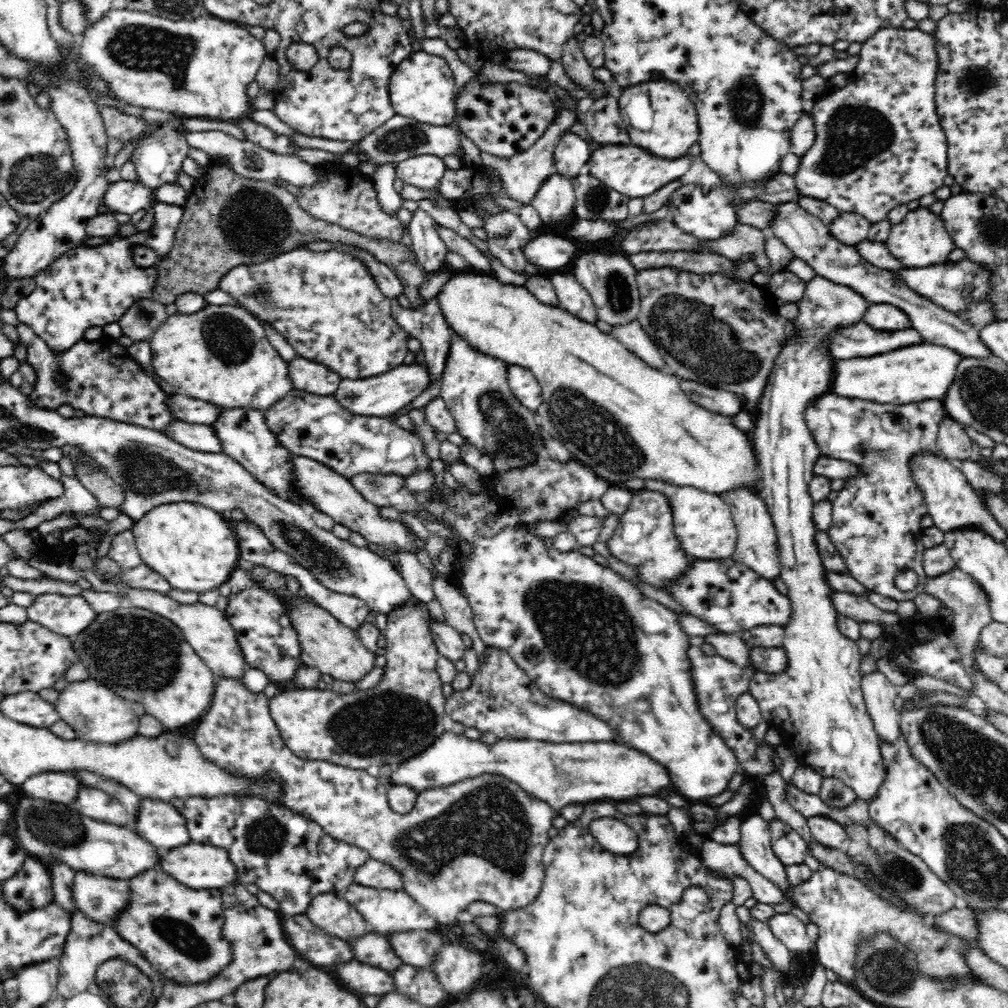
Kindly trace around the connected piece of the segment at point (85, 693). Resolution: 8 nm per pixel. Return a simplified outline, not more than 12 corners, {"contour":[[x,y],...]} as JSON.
{"contour":[[92,678],[54,705],[78,739],[114,744],[138,734],[124,698]]}

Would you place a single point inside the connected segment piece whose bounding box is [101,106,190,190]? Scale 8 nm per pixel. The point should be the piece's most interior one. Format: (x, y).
(161, 147)

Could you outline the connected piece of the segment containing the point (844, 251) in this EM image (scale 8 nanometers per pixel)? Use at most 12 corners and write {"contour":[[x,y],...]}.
{"contour":[[798,202],[777,236],[818,276],[903,310],[926,343],[989,357],[979,330],[868,263]]}

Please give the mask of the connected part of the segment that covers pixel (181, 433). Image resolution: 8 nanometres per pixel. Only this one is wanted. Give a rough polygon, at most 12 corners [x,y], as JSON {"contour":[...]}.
{"contour":[[174,419],[163,432],[198,452],[222,453],[210,425]]}

